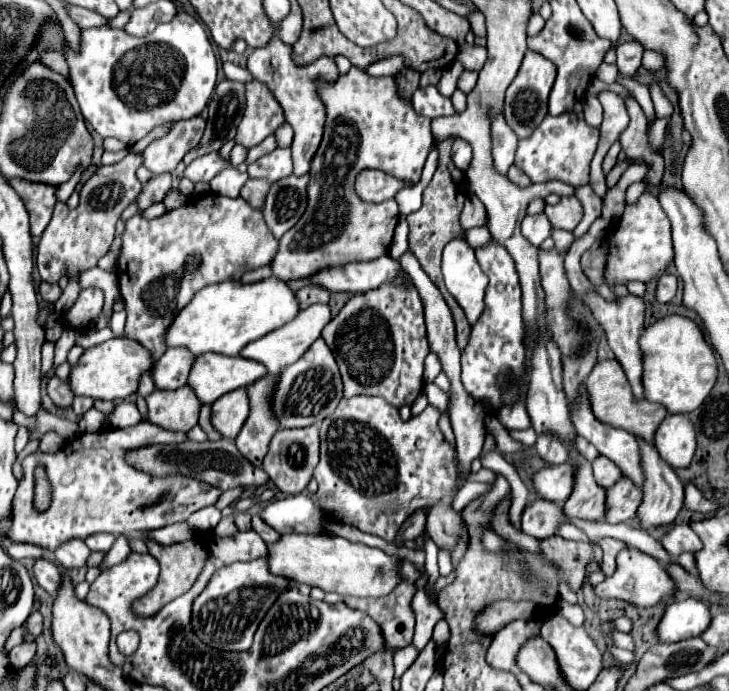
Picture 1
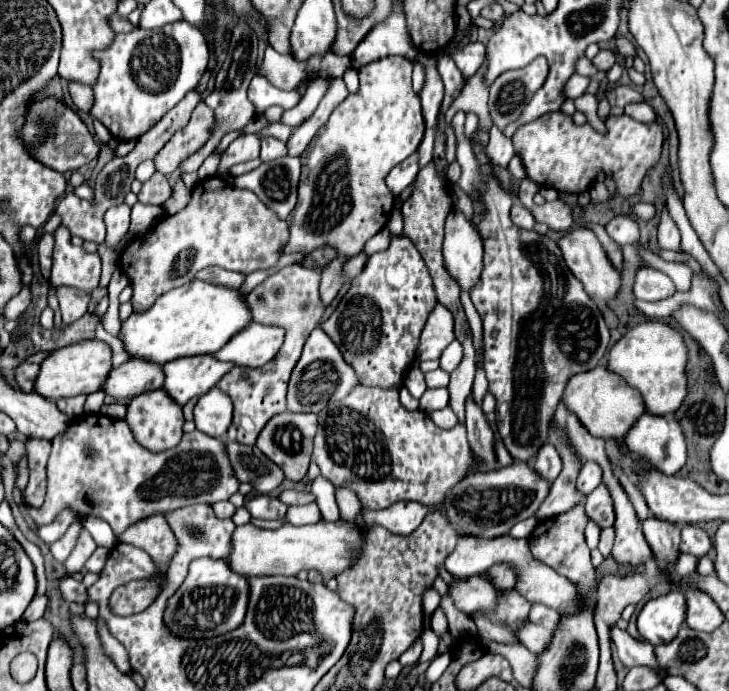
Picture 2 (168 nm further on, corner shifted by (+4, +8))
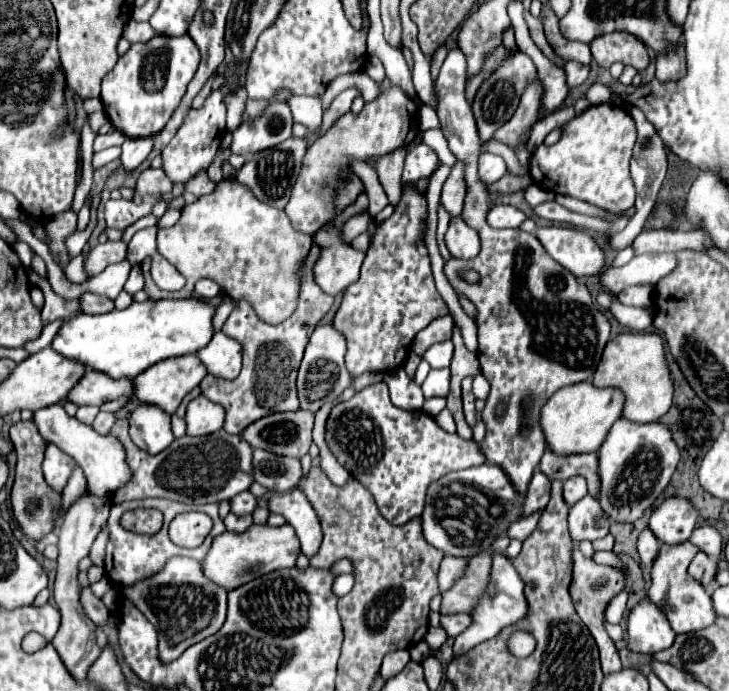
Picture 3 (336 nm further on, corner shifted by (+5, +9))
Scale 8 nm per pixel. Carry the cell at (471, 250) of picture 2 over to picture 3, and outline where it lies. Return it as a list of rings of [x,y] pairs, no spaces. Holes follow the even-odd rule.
[[[454,216],[450,220],[450,228],[444,240],[452,258],[470,260],[470,258],[476,258],[476,254],[480,252],[480,238],[476,230],[472,230],[460,216]]]

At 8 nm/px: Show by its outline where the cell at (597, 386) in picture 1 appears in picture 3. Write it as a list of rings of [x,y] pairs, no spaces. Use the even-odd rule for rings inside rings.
[[[590,382],[560,388],[540,410],[540,428],[544,428],[546,446],[558,456],[596,452],[612,424],[622,416],[624,394],[616,388],[594,388]]]

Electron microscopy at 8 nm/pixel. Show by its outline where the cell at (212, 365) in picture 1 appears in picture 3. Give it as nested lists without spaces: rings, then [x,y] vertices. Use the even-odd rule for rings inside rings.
[[[184,356],[184,358],[168,358],[164,362],[156,362],[156,366],[144,370],[142,374],[138,374],[136,378],[132,378],[134,382],[134,396],[142,402],[142,404],[152,404],[158,406],[160,410],[174,414],[176,408],[180,406],[182,398],[200,384],[200,380],[206,376],[206,368],[202,366],[202,362],[196,356]]]

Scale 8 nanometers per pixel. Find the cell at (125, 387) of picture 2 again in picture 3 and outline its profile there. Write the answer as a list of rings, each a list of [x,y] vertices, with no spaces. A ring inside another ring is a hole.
[[[90,370],[90,372],[84,372],[80,382],[76,382],[76,386],[68,392],[64,402],[74,402],[76,406],[84,406],[84,404],[102,406],[102,402],[114,400],[122,394],[132,396],[132,380],[126,380],[126,378],[112,380],[108,378],[108,374]]]

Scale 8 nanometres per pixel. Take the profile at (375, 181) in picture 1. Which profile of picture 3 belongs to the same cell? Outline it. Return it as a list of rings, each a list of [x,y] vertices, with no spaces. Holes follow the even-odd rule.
[[[420,144],[406,156],[402,182],[416,182],[420,178],[430,178],[438,166],[440,166],[438,154],[426,144]]]

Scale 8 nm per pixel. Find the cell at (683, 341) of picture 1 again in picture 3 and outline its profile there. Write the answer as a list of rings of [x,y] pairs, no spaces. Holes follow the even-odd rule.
[[[620,334],[614,340],[610,340],[602,352],[602,360],[600,366],[592,378],[592,384],[596,388],[618,388],[624,392],[626,400],[624,400],[624,410],[622,410],[622,418],[638,422],[638,424],[648,424],[648,422],[656,422],[660,416],[664,416],[670,406],[672,406],[672,378],[664,360],[664,342],[658,334]]]

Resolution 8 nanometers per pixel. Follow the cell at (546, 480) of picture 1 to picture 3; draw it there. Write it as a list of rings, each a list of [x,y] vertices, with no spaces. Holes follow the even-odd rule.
[[[484,464],[460,472],[450,472],[432,482],[422,512],[422,534],[428,544],[450,556],[476,556],[502,536],[510,522],[522,516],[524,496],[518,494],[500,466]]]

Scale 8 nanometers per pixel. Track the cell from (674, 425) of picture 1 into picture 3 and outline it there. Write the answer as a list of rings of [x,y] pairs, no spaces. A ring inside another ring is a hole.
[[[626,418],[614,422],[604,444],[598,450],[600,466],[600,494],[598,502],[612,522],[636,522],[646,510],[654,506],[658,496],[668,486],[680,450],[672,442],[670,430],[664,424],[636,424]]]

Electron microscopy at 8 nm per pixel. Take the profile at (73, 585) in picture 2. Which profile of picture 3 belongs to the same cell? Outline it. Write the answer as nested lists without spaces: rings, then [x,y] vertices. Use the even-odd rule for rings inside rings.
[[[82,588],[82,594],[80,594],[80,602],[86,610],[86,616],[98,624],[98,626],[106,626],[108,620],[110,620],[110,610],[104,606],[104,602],[100,598],[96,598],[90,588]]]

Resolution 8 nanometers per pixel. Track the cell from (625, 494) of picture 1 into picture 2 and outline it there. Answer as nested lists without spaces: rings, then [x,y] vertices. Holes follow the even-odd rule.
[[[599,485],[593,493],[587,495],[585,511],[587,511],[589,519],[599,523],[599,527],[611,527],[615,523],[613,499],[609,499],[609,489],[605,485]]]

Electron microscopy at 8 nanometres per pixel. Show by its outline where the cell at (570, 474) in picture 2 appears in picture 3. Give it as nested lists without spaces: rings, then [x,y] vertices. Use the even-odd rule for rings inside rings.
[[[540,512],[532,514],[532,516],[528,516],[528,518],[520,518],[520,520],[512,522],[512,526],[508,528],[508,532],[506,532],[506,534],[508,534],[510,538],[516,538],[516,540],[524,542],[524,540],[528,538],[528,534],[532,534],[532,530],[536,528],[538,518],[540,518]]]

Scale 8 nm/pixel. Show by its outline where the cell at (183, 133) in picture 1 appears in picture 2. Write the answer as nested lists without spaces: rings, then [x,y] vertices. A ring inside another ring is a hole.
[[[201,101],[195,109],[193,115],[189,119],[189,123],[177,131],[169,143],[165,143],[165,147],[155,155],[155,167],[159,173],[167,175],[173,173],[181,159],[185,159],[187,155],[195,153],[199,147],[203,147],[203,143],[209,137],[209,131],[213,127],[213,111]]]

